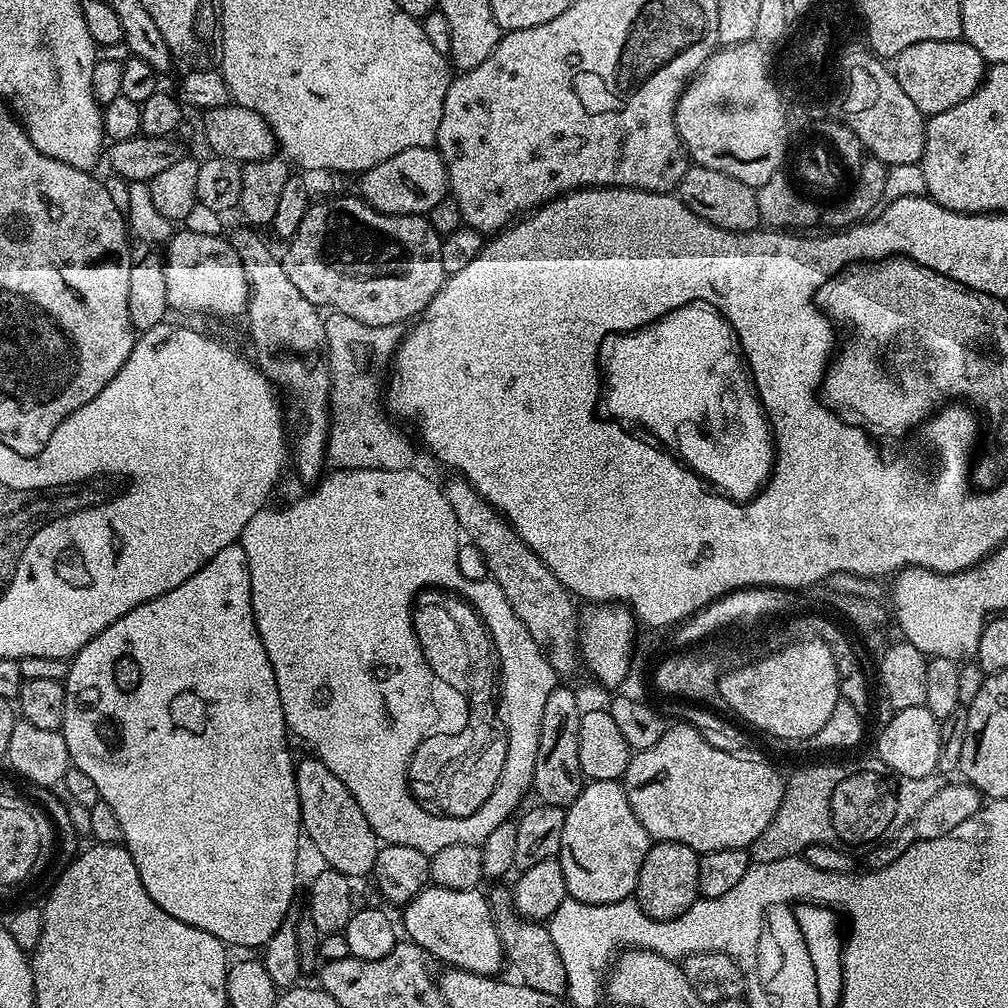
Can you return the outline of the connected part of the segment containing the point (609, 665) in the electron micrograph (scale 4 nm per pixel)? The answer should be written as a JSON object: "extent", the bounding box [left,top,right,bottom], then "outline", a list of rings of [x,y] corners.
{"extent":[578,603,638,688],"outline":[[[618,603],[593,604],[579,613],[578,643],[583,667],[592,671],[592,676],[608,688],[616,688],[628,676],[628,667],[632,664],[634,641],[638,636],[638,621],[632,615],[632,609]]]}

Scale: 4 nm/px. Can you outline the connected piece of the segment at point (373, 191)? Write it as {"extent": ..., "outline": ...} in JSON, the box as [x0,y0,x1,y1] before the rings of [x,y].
{"extent":[358,146,449,216],"outline":[[[414,146],[410,150],[402,150],[402,154],[394,154],[394,158],[386,158],[386,162],[378,162],[370,170],[359,173],[360,189],[358,195],[371,206],[375,212],[387,216],[423,216],[438,202],[442,202],[449,195],[448,168],[435,147],[423,148]]]}

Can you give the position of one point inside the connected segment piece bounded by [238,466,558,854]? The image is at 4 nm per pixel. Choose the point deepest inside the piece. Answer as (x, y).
(330, 576)

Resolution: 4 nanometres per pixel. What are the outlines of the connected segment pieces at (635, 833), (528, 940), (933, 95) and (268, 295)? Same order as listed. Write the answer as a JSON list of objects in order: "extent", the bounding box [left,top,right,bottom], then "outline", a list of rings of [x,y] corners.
[{"extent":[558,780,650,904],"outline":[[[594,780],[585,783],[578,798],[574,798],[574,802],[568,805],[564,817],[566,826],[562,826],[562,846],[558,859],[566,878],[569,897],[587,904],[613,904],[629,899],[635,893],[638,874],[650,847],[650,837],[642,822],[634,818],[634,810],[630,810],[623,783],[620,780]]]},{"extent":[487,887,568,997],"outline":[[[507,887],[496,888],[487,893],[488,905],[492,908],[492,917],[498,930],[500,945],[504,951],[505,961],[517,972],[519,983],[530,986],[534,990],[542,990],[542,994],[554,994],[563,997],[568,991],[566,982],[566,966],[562,966],[562,954],[558,954],[558,946],[554,946],[554,938],[550,938],[547,927],[535,920],[527,920],[520,916],[512,905],[512,893]]]},{"extent":[894,38,986,118],"outline":[[[963,38],[914,42],[914,46],[906,46],[906,50],[902,50],[902,54],[894,58],[894,71],[898,86],[902,86],[903,92],[910,97],[910,102],[914,102],[914,106],[918,106],[918,110],[927,118],[942,114],[942,110],[950,110],[950,106],[958,106],[958,102],[966,102],[966,98],[970,98],[970,94],[974,94],[974,90],[978,90],[978,86],[984,81],[986,61],[982,54],[978,54],[978,50],[974,50],[974,46],[970,46]]]},{"extent":[230,226,332,482],"outline":[[[252,226],[236,228],[230,235],[232,249],[238,254],[248,279],[248,332],[252,335],[252,348],[256,351],[255,363],[261,372],[277,389],[288,395],[286,420],[290,425],[290,460],[296,464],[296,472],[304,480],[316,482],[325,475],[328,454],[328,429],[330,427],[330,397],[332,394],[332,375],[328,365],[328,347],[326,346],[326,326],[321,309],[311,304],[296,289],[294,282],[286,275],[281,257],[268,249],[268,244]]]}]

